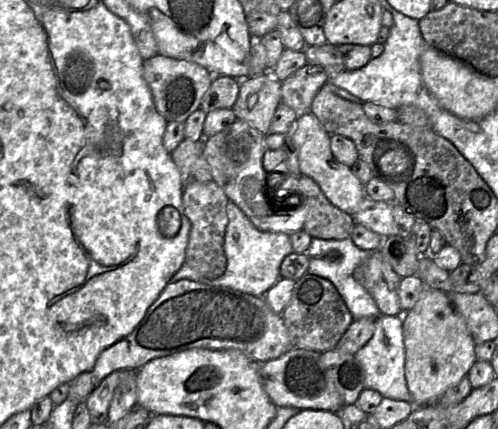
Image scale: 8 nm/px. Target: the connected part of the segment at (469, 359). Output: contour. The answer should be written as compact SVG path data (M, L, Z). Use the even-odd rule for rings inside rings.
M423 287L415 305L403 314L405 376L415 406L436 401L457 384L477 360L475 343L464 317L454 308L447 293Z

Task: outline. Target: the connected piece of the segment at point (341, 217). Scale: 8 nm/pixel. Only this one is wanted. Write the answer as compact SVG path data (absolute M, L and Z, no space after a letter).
M299 175L300 190L307 198L308 213L304 230L312 237L324 240L349 238L355 221L351 215L334 206L310 177Z

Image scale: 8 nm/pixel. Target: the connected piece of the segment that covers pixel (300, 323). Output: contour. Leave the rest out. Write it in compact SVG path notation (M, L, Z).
M306 273L295 282L292 297L282 313L294 344L293 349L307 349L319 353L333 350L354 320L351 312L328 279Z

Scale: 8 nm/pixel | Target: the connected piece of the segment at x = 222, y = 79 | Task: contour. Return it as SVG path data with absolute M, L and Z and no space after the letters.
M215 75L200 108L206 113L232 108L239 94L240 81L230 76Z

